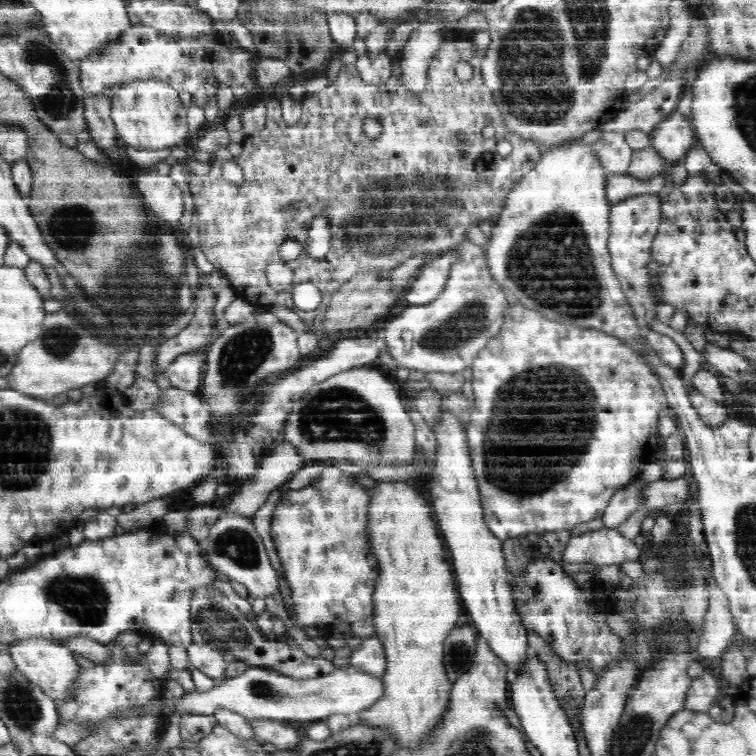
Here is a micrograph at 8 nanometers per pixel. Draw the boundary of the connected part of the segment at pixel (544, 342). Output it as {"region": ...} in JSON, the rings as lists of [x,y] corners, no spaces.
{"region":[[[512,301],[499,333],[478,353],[471,369],[475,399],[467,429],[472,469],[479,484],[483,520],[490,531],[501,541],[511,539],[512,536],[526,534],[526,532],[570,531],[576,524],[600,519],[612,495],[638,480],[646,464],[658,458],[657,452],[661,438],[658,432],[658,413],[668,408],[667,395],[663,390],[659,375],[651,370],[650,359],[647,355],[635,350],[634,344],[628,343],[624,338],[616,338],[614,334],[594,330],[591,327],[575,324],[568,326],[566,323],[558,324],[555,320],[550,322],[539,311],[528,310],[528,307]]]}

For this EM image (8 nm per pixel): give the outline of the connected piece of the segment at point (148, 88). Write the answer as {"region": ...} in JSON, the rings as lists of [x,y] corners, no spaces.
{"region":[[[155,78],[123,84],[111,96],[111,117],[117,134],[124,145],[137,149],[160,150],[183,143],[188,136],[186,112],[175,87]]]}

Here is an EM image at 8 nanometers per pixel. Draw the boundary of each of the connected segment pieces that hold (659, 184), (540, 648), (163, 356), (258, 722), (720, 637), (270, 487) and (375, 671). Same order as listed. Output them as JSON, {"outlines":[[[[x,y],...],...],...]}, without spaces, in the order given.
{"outlines":[[[[664,166],[664,170],[650,180],[634,178],[632,175],[610,174],[607,173],[607,201],[610,205],[616,204],[630,196],[636,194],[658,194],[664,186],[665,176],[670,174],[670,166]]],[[[533,632],[527,634],[527,643],[546,667],[549,683],[556,695],[559,705],[564,709],[566,704],[577,704],[581,711],[584,706],[584,688],[580,682],[578,668],[567,664],[552,652],[547,640],[536,636]]],[[[202,286],[194,300],[194,318],[192,322],[171,339],[163,341],[157,347],[157,368],[153,366],[154,372],[164,372],[165,368],[178,356],[184,353],[192,353],[204,346],[208,346],[217,334],[214,334],[214,306],[216,306],[216,294],[212,288]]],[[[251,718],[250,725],[254,729],[255,740],[259,743],[270,742],[274,746],[284,750],[296,750],[300,740],[298,730],[286,726],[284,721],[274,721],[265,718]]],[[[714,578],[708,581],[709,605],[704,615],[703,636],[695,646],[699,657],[714,659],[720,657],[738,634],[728,610],[728,599],[718,589]]],[[[280,442],[270,454],[266,454],[258,466],[258,472],[252,482],[244,484],[226,508],[228,512],[252,518],[265,504],[270,493],[280,484],[289,482],[306,460],[296,452],[290,442]]],[[[375,634],[362,639],[358,649],[353,650],[349,658],[350,666],[373,677],[381,678],[387,667],[383,642]]]]}

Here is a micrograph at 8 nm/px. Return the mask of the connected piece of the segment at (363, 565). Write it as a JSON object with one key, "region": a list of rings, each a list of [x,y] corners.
{"region":[[[324,466],[324,474],[321,476],[302,490],[292,490],[292,506],[278,506],[272,518],[271,538],[292,590],[296,612],[292,622],[300,626],[318,627],[318,624],[371,619],[374,616],[376,580],[380,571],[365,531],[370,504],[368,490],[358,486],[354,478],[336,466]]]}

